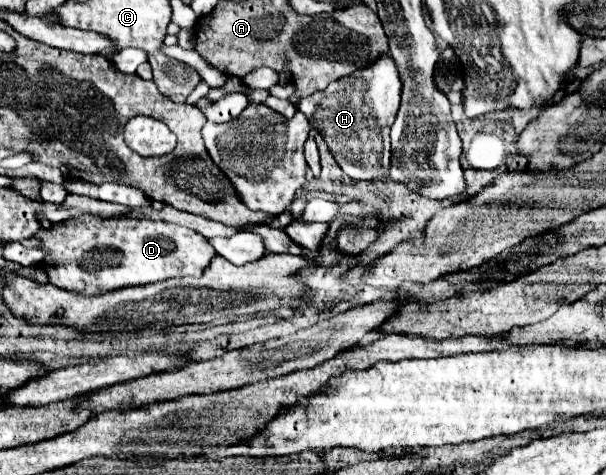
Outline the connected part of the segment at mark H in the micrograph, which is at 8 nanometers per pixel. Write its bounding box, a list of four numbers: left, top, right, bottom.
[295,55,399,181]

